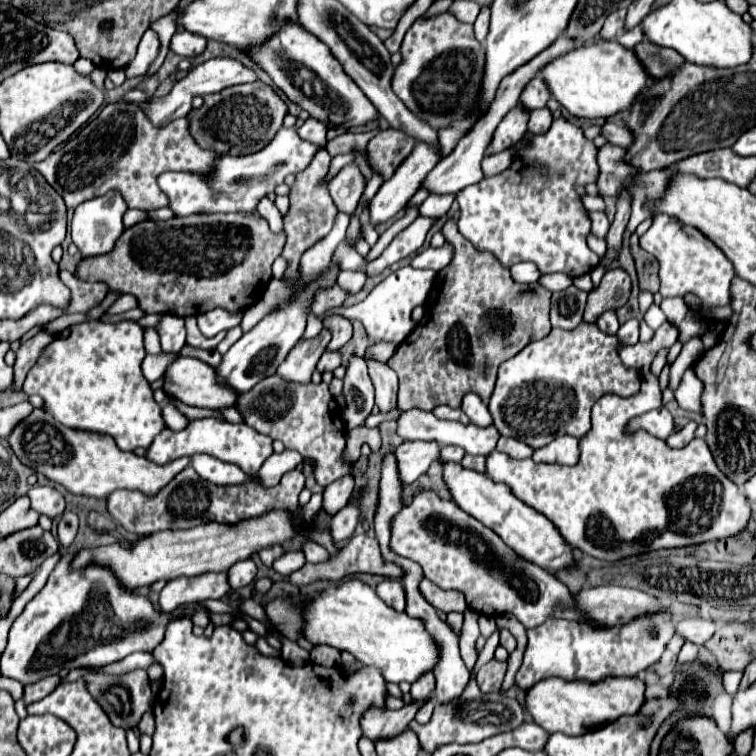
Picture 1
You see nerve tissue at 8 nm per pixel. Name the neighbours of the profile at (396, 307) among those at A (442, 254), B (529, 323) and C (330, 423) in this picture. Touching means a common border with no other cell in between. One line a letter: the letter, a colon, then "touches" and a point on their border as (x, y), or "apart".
A: touches (423, 269)
B: touches (431, 287)
C: apart

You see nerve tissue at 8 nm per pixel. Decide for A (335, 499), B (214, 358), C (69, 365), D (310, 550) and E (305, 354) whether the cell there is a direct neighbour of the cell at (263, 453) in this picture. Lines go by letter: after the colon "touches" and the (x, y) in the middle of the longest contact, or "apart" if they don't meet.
A: apart
B: apart
C: touches (155, 436)
D: apart
E: apart

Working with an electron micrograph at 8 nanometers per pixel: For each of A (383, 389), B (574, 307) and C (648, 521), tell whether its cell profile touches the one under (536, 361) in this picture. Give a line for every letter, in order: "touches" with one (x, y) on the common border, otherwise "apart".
A: apart
B: touches (567, 329)
C: touches (602, 396)

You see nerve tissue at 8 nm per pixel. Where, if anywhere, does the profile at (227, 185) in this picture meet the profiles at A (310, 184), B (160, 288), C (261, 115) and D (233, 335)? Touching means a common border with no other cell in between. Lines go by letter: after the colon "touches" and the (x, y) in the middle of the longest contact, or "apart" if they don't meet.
A: touches (309, 162)
B: touches (215, 212)
C: touches (252, 152)
D: apart

